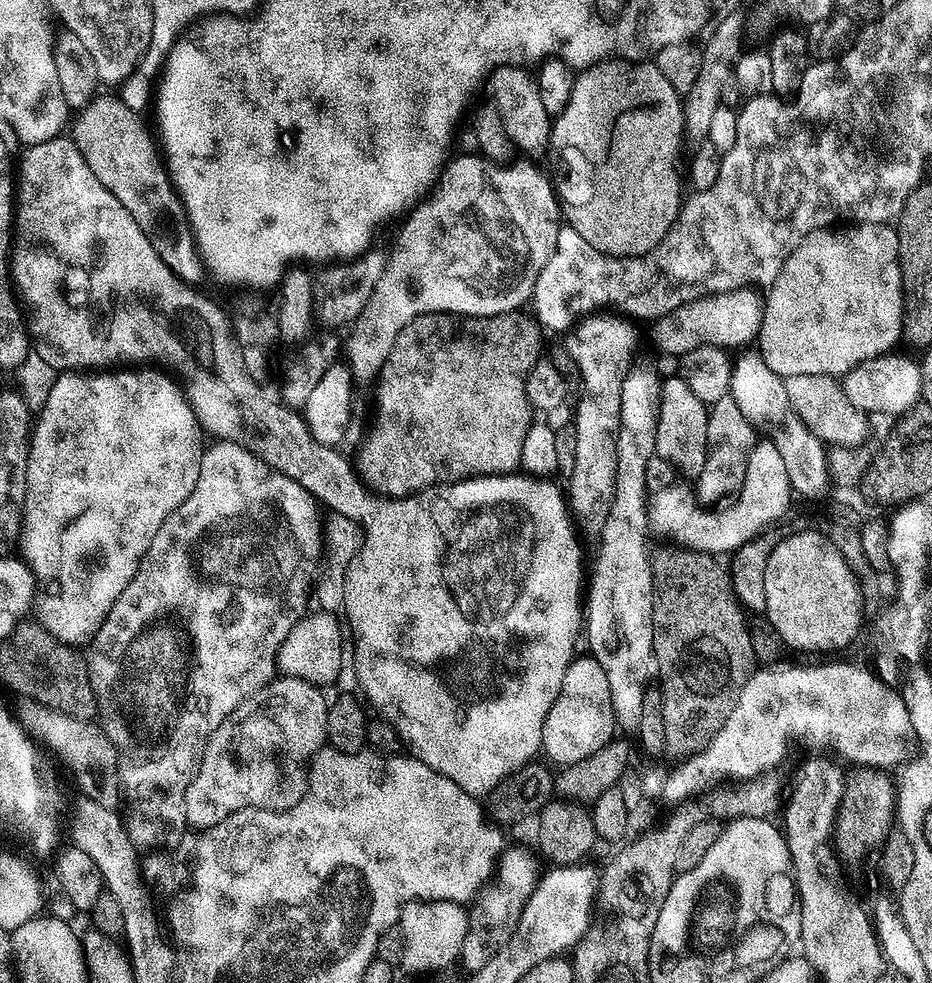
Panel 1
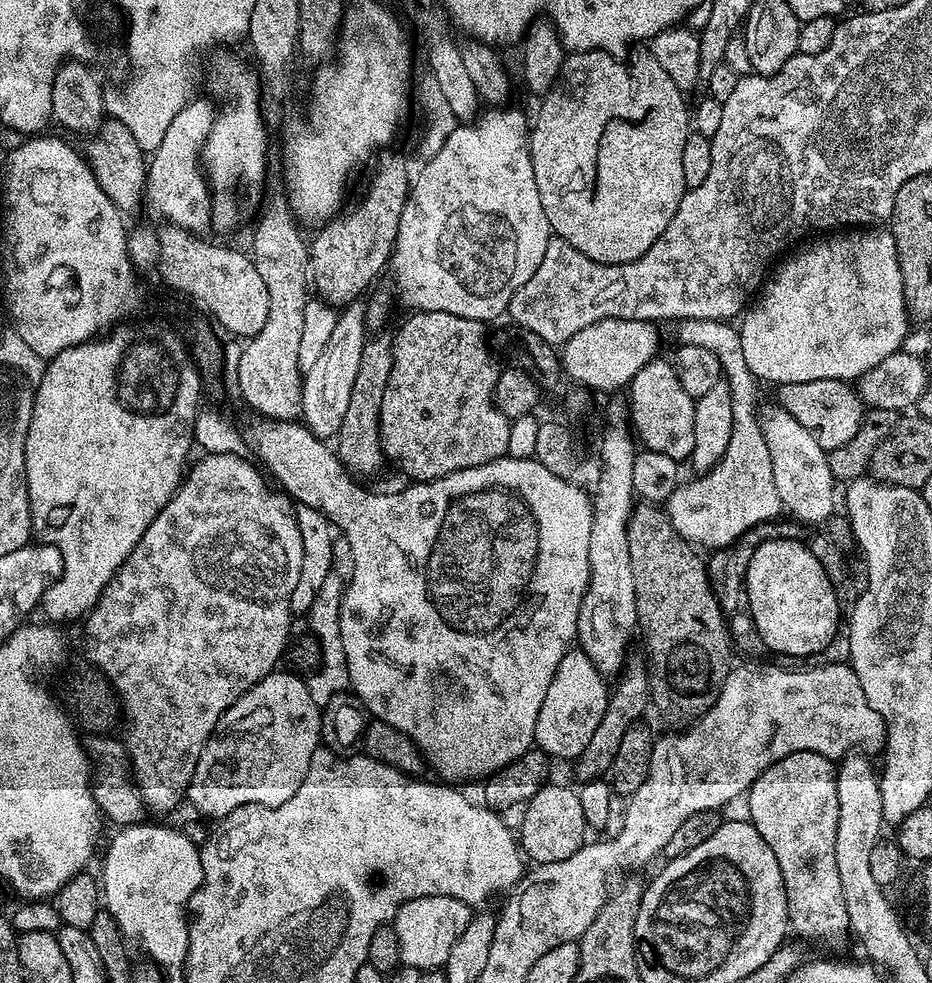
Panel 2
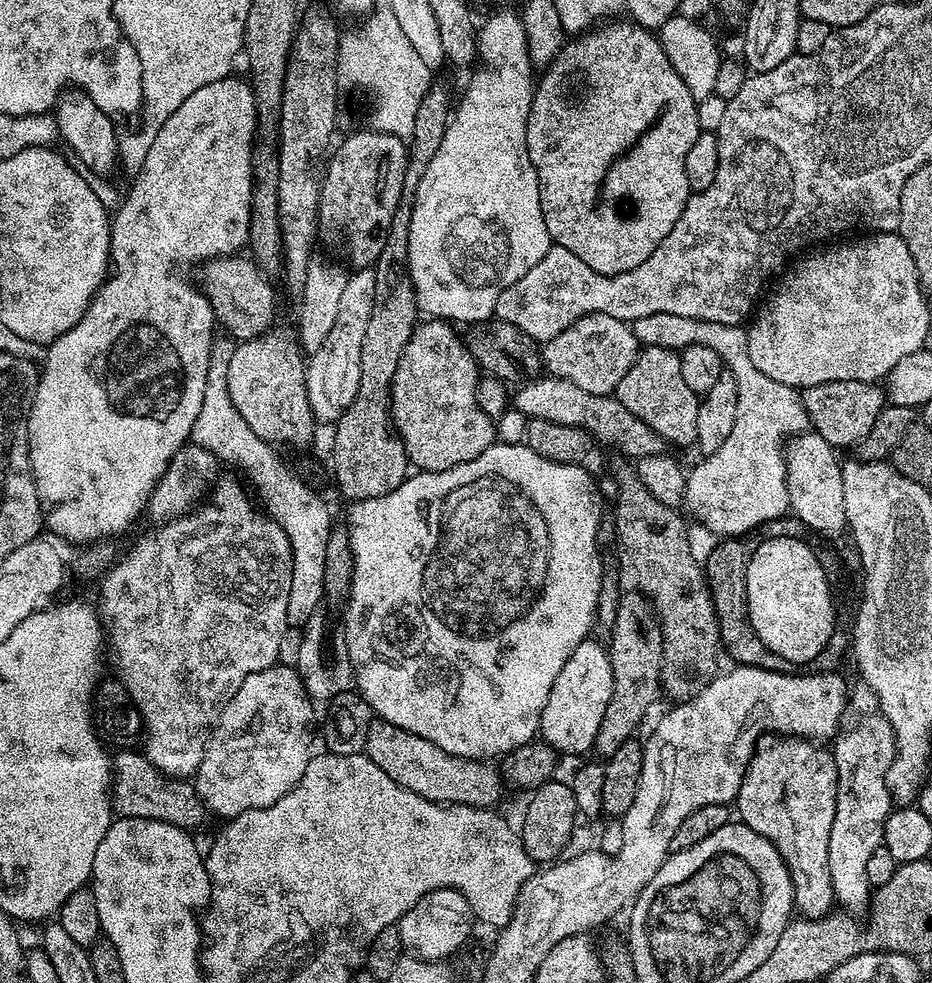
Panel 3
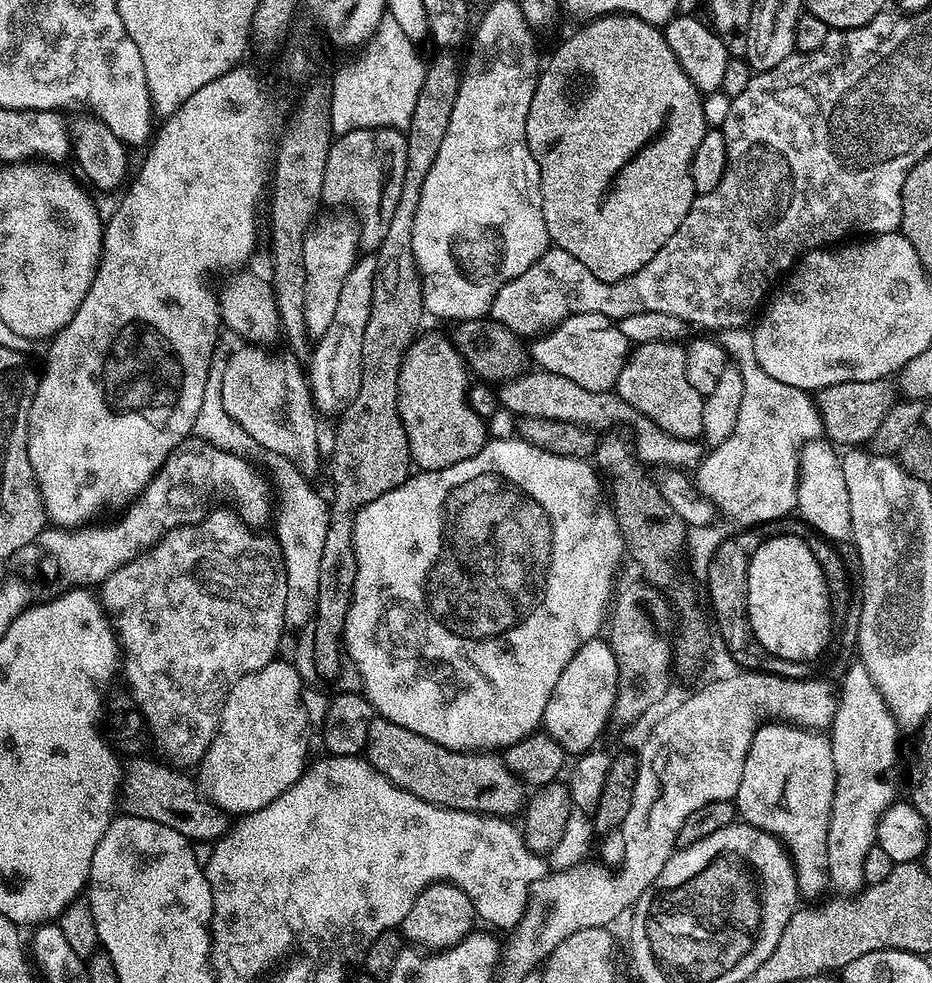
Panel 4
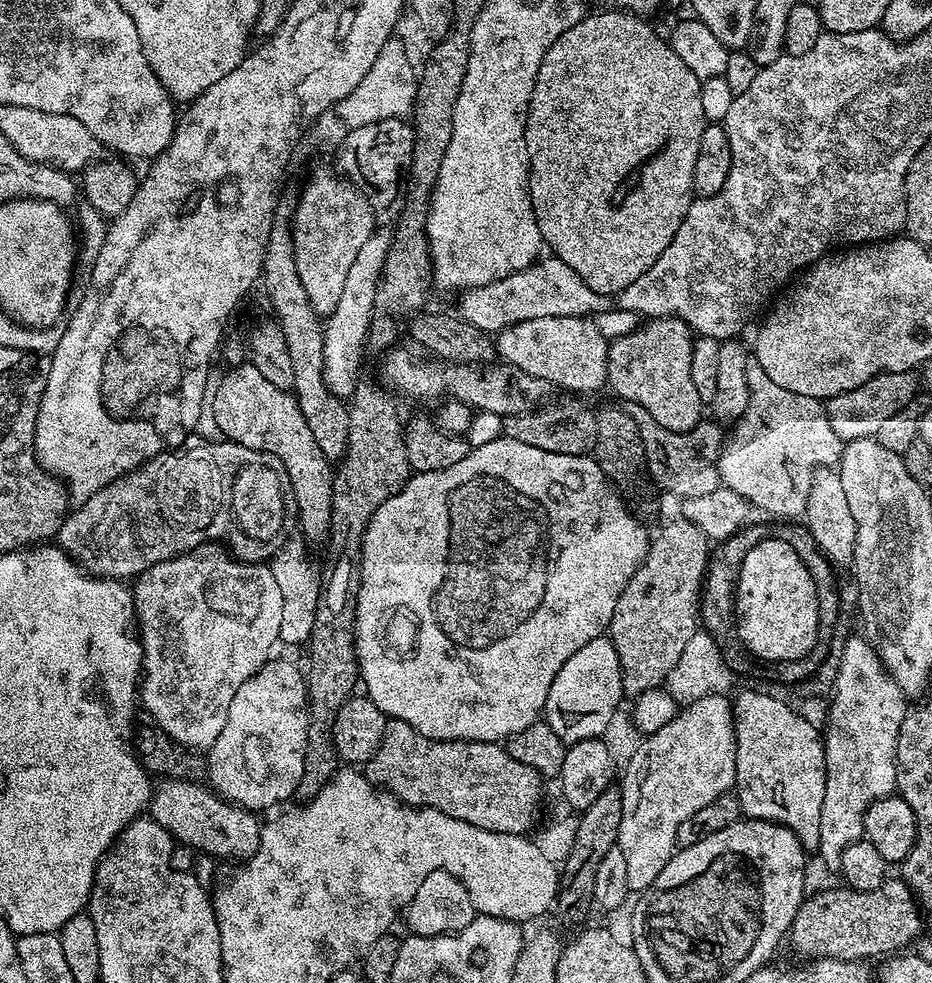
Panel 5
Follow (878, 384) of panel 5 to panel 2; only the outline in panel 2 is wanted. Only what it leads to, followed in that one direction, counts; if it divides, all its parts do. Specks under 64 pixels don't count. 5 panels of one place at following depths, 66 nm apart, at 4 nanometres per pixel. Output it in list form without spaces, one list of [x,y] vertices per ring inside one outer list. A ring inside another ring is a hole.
[[[822,378],[814,382],[779,385],[781,409],[794,410],[798,423],[810,430],[814,438],[827,450],[845,448],[866,419],[866,405],[860,399],[859,391],[847,380]]]

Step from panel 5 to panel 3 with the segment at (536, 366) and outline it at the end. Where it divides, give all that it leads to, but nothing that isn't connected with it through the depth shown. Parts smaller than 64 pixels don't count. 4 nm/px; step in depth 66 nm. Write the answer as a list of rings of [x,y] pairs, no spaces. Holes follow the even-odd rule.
[[[608,314],[584,315],[542,348],[542,362],[549,375],[573,382],[590,394],[613,395],[640,353],[640,343],[631,327]]]

